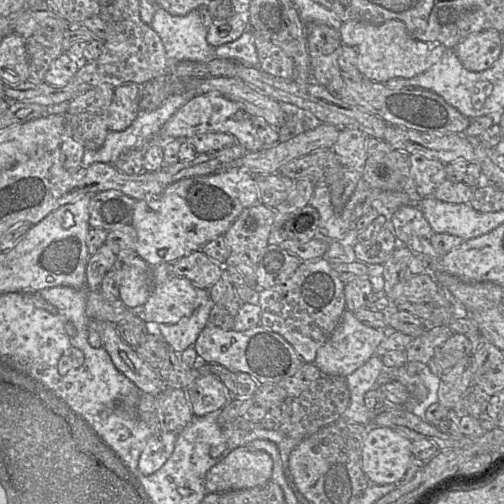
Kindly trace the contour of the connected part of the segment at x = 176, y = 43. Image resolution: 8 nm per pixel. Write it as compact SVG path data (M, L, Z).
M203 5L185 16L174 16L156 6L150 26L161 38L169 59L204 62L216 56L215 47L207 42L207 28L203 25L207 10Z

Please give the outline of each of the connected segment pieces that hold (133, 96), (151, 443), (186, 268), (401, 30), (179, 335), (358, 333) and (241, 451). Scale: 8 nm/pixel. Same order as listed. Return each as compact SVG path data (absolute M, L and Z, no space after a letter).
M125 83L114 88L107 124L109 131L124 131L136 119L140 111L141 86Z
M160 431L153 434L139 457L138 469L144 475L158 471L172 454L178 433Z
M202 251L192 252L175 261L165 262L165 264L172 265L180 277L207 290L219 281L225 271L221 264L215 263Z
M389 20L381 24L345 21L338 29L344 45L356 48L358 68L370 80L385 83L391 78L416 76L435 64L448 50L442 44L433 44L414 38L402 21Z
M207 299L190 316L175 324L157 324L159 335L165 343L177 353L193 347L201 331L209 324L213 301Z
M346 310L330 338L318 349L313 364L323 374L346 378L376 354L388 331L371 327L359 321L352 311Z
M249 445L230 451L206 474L208 493L253 488L270 481L273 459L267 452Z

